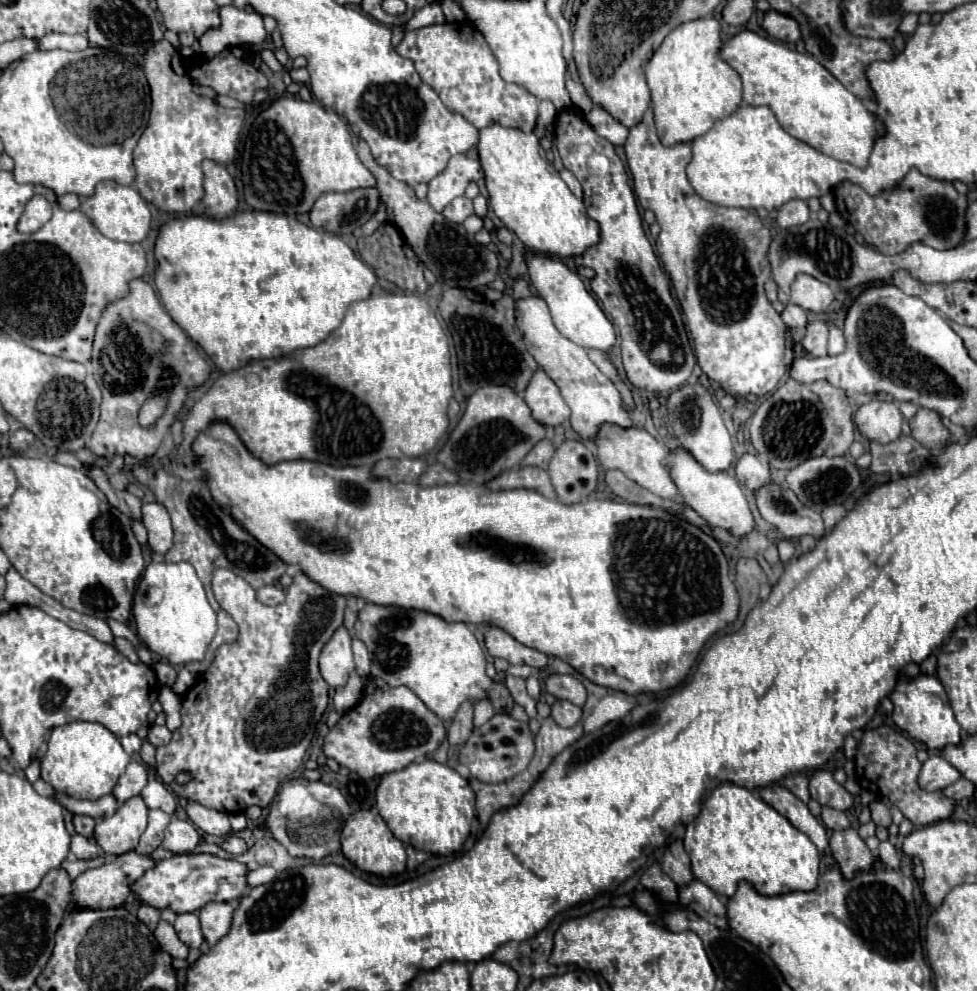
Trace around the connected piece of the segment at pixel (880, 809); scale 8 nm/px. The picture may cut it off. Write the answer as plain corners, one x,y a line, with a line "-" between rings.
871,802
869,804
869,810
871,810
871,818
873,822
879,826
889,826
891,824
891,816
889,816
889,810
883,802

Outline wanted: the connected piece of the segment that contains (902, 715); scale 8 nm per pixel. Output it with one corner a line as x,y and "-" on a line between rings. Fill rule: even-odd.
919,674
915,678
899,676
893,692
889,694
893,702
893,722
897,728
907,732
911,738
927,744
929,750
941,750
947,744
959,744
961,728
953,716
949,698
945,694
939,678
929,674

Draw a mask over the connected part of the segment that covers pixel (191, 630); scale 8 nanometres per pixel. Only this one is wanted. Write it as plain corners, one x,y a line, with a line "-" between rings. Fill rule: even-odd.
151,562
139,580
131,610
133,610
133,618
135,618
137,634
139,634
141,642
151,652
169,660
171,664
185,664
185,662
193,662
193,660
203,660
207,644
211,642
211,638
215,636
215,630
217,630
215,610
209,606
207,596
205,596
205,588
203,588
201,580
197,578
195,568
189,562

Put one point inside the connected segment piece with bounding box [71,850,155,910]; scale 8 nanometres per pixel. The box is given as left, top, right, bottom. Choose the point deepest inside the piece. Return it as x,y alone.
107,887

